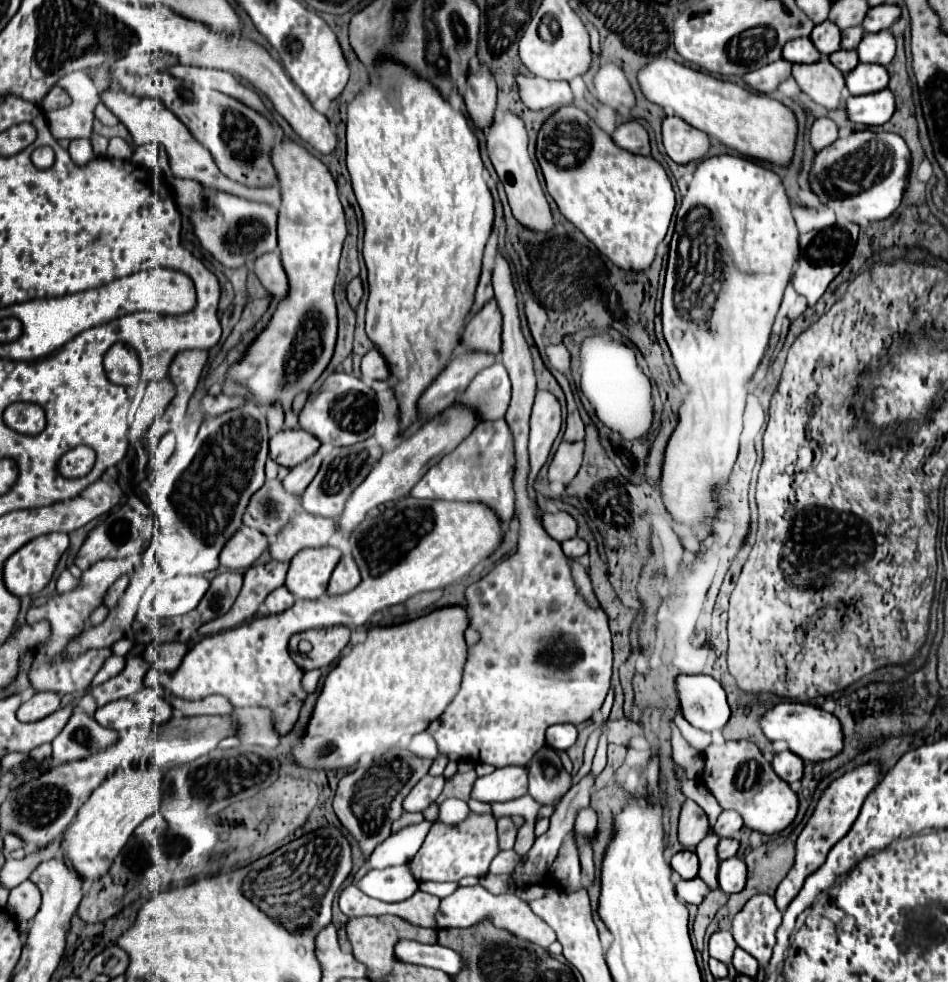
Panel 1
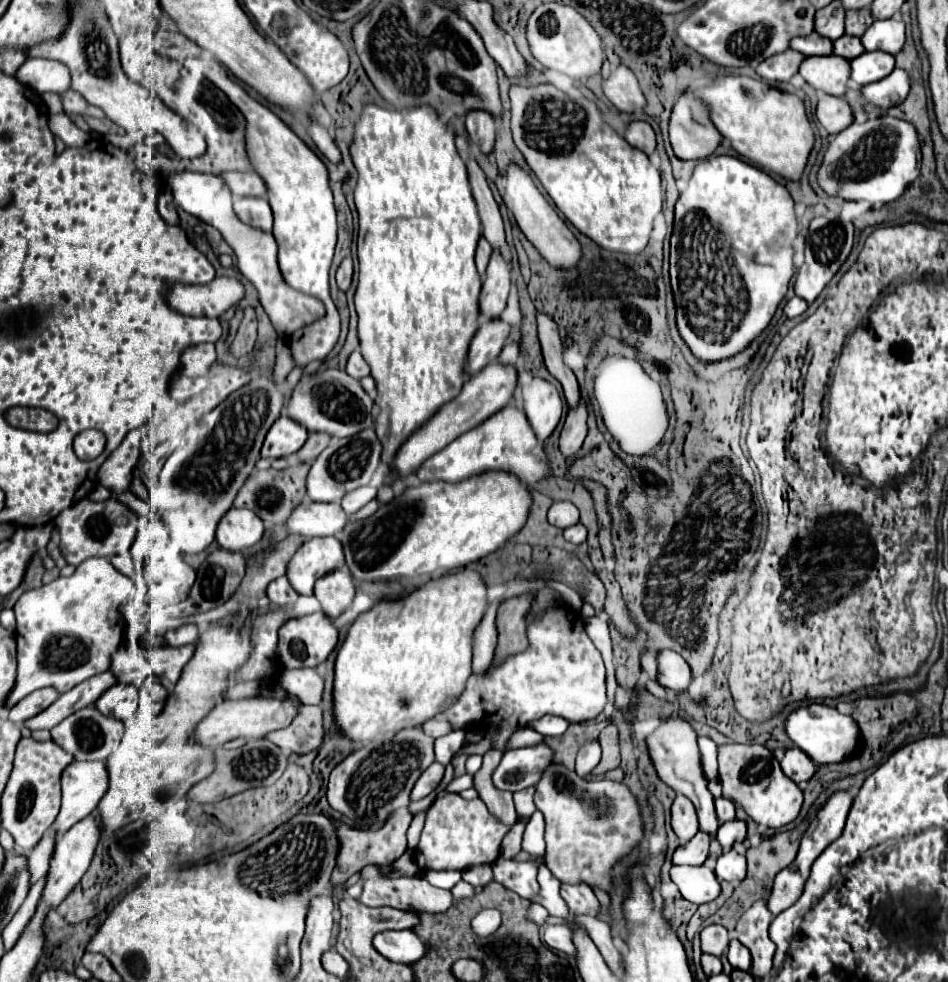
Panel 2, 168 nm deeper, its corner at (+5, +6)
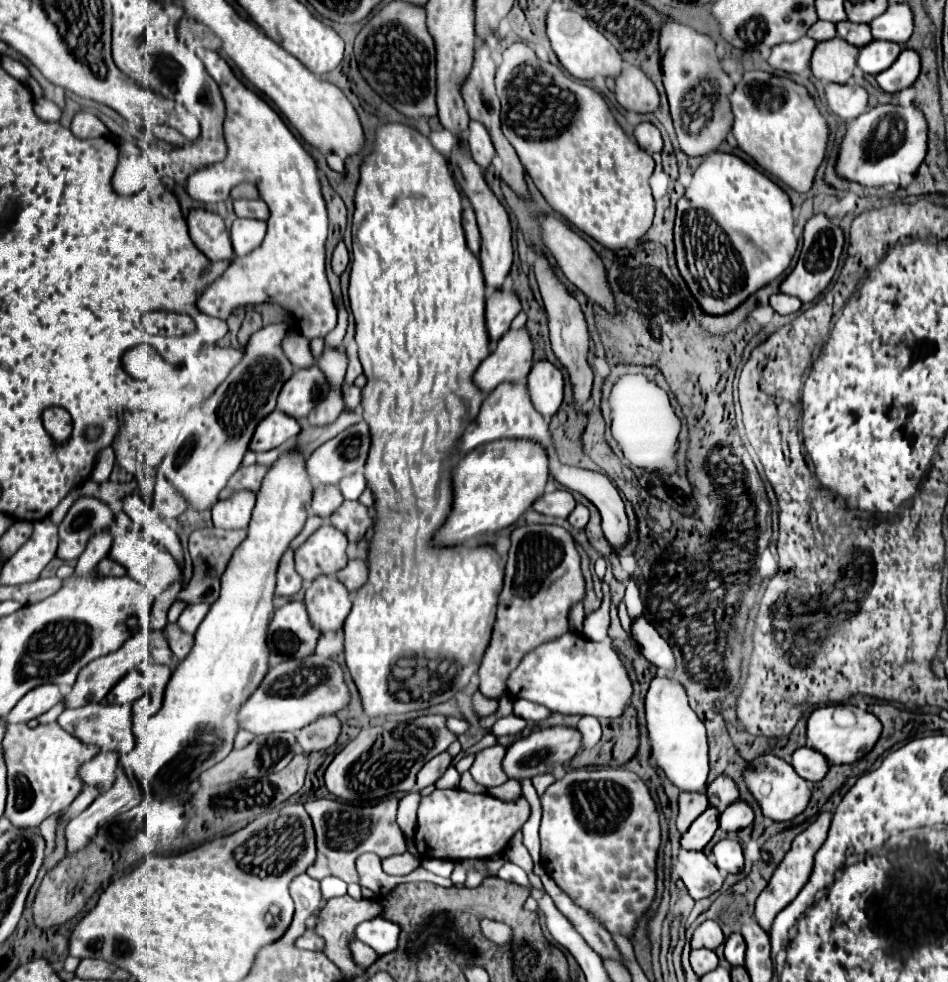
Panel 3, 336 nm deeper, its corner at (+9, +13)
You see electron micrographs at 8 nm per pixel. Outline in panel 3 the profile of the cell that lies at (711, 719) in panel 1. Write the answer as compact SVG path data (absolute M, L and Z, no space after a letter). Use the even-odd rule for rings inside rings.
M644 614L632 620L630 632L632 632L632 640L638 644L644 658L648 658L656 668L662 670L674 668L674 654L668 642L656 632L656 628L652 628L652 624L648 624Z

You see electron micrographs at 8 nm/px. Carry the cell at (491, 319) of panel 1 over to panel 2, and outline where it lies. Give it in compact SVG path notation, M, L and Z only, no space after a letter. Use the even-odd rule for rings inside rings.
M494 253L486 271L486 279L482 281L482 291L480 291L482 321L492 321L500 317L500 313L506 307L508 291L510 291L510 269L504 263L504 259L498 253Z

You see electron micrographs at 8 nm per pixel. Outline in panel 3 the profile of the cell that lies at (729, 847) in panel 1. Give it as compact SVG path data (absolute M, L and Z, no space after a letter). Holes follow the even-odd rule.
M736 800L734 804L730 804L730 808L726 808L720 814L720 828L726 832L742 830L742 828L750 826L752 822L754 822L754 810L744 800Z

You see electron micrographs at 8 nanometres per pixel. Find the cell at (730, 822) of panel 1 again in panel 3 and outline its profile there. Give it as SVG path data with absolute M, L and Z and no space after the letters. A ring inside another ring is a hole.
M720 774L710 786L708 786L708 800L714 808L718 808L720 812L724 812L724 808L728 808L732 802L736 802L740 798L740 790L738 784L726 776Z

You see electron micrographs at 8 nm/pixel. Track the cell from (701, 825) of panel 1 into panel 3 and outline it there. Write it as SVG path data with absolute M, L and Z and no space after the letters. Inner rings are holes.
M682 792L680 794L680 800L678 800L678 806L680 806L680 812L678 812L678 818L676 818L676 824L678 824L678 830L680 834L684 834L690 824L710 806L708 804L708 796L704 792Z

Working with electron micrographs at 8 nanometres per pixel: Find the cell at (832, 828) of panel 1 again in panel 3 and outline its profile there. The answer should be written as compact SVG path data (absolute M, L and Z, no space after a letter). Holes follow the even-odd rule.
M820 812L820 816L802 832L794 838L792 842L792 848L788 850L788 854L784 856L784 860L780 862L780 866L776 868L776 872L772 874L768 886L762 890L762 894L758 896L756 900L756 920L758 924L770 932L772 928L772 920L776 918L776 914L780 910L784 910L796 896L798 892L802 890L802 886L808 882L810 878L810 872L812 872L812 866L814 866L814 854L820 850L820 846L824 844L826 840L826 834L828 834L828 828L830 828L830 818L832 814L830 812Z

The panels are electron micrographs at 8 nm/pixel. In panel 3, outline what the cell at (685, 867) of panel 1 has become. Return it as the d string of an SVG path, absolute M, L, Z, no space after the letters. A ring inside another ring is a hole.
M708 806L704 810L704 816L700 816L700 820L694 820L692 828L688 828L688 832L682 836L682 848L702 850L712 840L714 832L718 828L718 818L720 818L718 808Z

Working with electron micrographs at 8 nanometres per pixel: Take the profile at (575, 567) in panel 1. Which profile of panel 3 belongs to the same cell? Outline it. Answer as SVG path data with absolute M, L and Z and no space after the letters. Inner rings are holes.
M540 360L532 366L528 376L528 394L532 404L542 416L552 416L564 398L564 374L548 360Z

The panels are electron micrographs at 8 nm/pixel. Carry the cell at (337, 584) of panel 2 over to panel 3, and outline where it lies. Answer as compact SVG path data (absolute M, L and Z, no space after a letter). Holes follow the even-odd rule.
M320 576L316 578L304 596L304 606L308 610L308 618L312 626L326 632L338 632L344 626L344 620L352 608L350 592L336 580L336 576Z

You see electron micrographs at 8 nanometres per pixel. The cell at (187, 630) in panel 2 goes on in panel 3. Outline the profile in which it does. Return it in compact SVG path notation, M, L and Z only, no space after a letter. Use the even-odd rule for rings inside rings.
M190 604L190 606L186 606L186 610L178 618L180 628L186 630L186 632L196 632L200 622L208 614L208 608L210 608L210 604Z

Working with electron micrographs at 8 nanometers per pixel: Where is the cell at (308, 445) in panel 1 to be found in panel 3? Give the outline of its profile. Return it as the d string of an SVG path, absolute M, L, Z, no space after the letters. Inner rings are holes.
M274 410L264 420L260 420L248 448L252 452L266 452L272 448L280 448L288 440L292 440L298 432L300 432L300 424L294 418Z

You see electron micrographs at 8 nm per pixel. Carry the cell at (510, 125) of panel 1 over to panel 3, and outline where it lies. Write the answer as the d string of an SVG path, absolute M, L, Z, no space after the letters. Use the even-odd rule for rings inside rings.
M550 216L542 218L542 236L544 236L544 246L556 258L564 276L574 286L578 286L594 304L602 306L610 314L616 314L616 300L614 300L614 294L612 294L612 288L610 288L610 282L606 276L606 268L600 260L600 256L592 250L592 246L584 238L580 238L574 230L570 230L564 222L550 218Z

